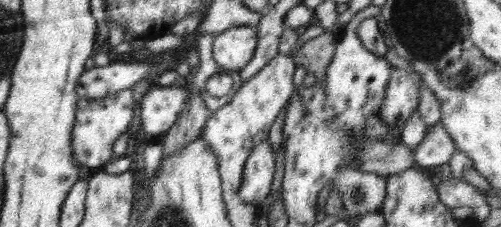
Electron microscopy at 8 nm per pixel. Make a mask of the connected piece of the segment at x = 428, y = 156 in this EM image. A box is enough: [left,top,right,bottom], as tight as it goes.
[413,123,456,168]

